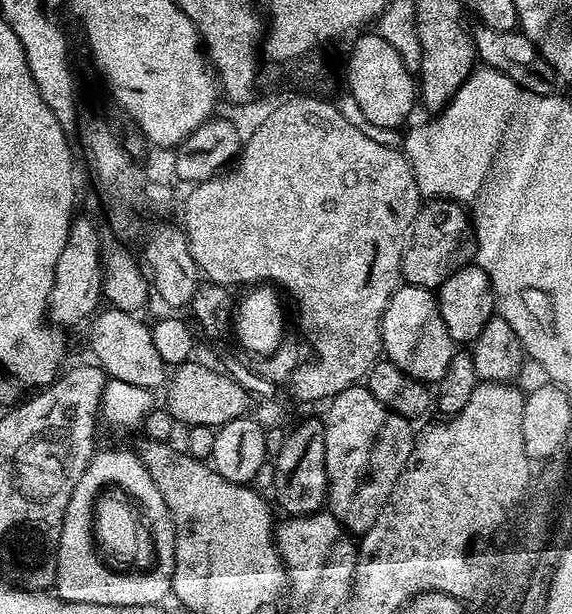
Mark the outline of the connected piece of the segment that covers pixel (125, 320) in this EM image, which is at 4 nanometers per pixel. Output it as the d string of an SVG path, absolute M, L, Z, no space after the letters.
M112 306L106 309L98 311L89 322L89 346L98 366L117 382L152 390L158 389L159 385L162 387L167 380L167 367L155 349L150 325L139 320L140 317L134 313Z

